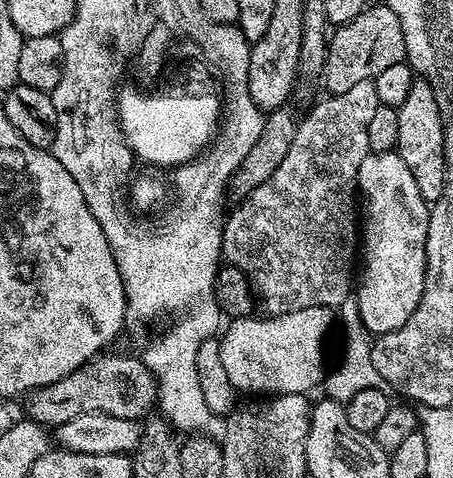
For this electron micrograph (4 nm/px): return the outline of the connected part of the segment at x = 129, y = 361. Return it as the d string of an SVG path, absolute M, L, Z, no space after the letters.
M106 354L81 364L72 374L38 389L25 401L25 415L43 426L57 426L80 418L80 414L111 414L138 420L157 403L158 385L143 361L134 355Z

